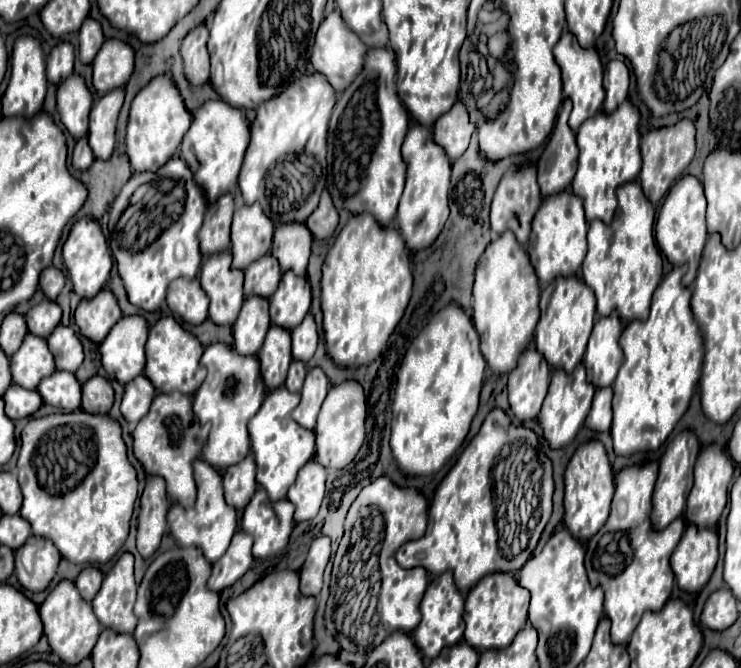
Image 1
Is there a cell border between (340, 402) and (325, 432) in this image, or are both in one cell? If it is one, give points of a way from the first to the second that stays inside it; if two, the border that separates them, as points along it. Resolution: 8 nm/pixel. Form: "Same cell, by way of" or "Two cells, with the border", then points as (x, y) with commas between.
Same cell, by way of (327, 416)

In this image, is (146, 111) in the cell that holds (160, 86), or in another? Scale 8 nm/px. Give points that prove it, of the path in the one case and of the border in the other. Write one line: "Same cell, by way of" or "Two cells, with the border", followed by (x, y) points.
Same cell, by way of (150, 97)

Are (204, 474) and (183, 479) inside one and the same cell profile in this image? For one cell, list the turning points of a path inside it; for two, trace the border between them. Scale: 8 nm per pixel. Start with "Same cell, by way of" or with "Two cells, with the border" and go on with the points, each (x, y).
Two cells, with the border (172, 504), (179, 503), (179, 505), (187, 509), (192, 509), (195, 506), (197, 484), (194, 478), (194, 464), (198, 460), (202, 460)

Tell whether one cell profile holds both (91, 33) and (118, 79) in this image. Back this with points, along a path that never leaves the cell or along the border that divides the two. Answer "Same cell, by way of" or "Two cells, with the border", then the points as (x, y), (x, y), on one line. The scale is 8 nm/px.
Two cells, with the border (92, 65), (92, 62), (95, 60), (97, 53), (100, 51), (100, 48), (103, 46), (104, 40), (106, 39)

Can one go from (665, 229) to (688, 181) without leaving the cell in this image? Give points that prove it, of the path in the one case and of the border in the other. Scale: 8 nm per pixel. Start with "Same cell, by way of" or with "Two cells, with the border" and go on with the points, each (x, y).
Same cell, by way of (667, 226)

